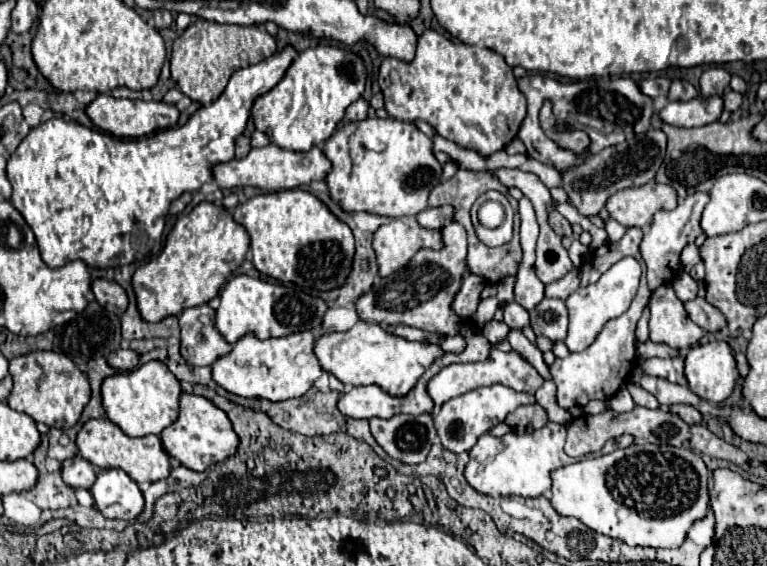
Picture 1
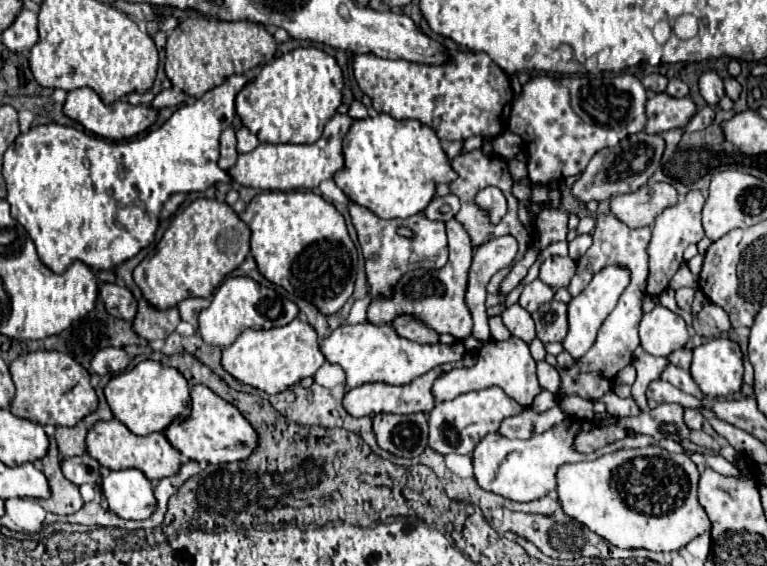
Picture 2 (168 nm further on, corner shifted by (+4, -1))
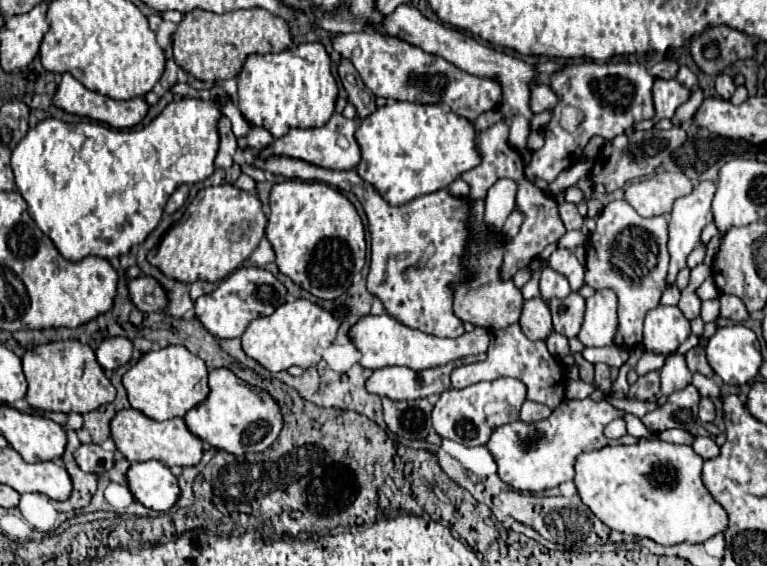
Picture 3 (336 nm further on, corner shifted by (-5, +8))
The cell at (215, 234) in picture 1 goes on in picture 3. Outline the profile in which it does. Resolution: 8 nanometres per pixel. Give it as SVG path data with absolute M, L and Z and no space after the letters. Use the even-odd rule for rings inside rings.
M235 185L207 187L197 193L181 221L167 231L159 247L147 255L147 261L169 279L187 285L199 279L215 283L245 263L265 235L265 223L267 217L255 195Z

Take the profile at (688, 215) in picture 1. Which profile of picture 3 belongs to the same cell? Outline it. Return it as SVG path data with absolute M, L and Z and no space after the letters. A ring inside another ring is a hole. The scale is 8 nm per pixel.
M701 181L697 187L693 187L693 191L689 195L679 197L673 205L673 211L669 213L669 243L667 243L667 249L669 249L669 255L671 255L669 273L667 273L667 283L669 285L675 283L675 277L677 277L679 269L683 269L687 265L689 253L701 243L699 241L701 229L713 221L713 213L711 213L713 195L715 195L715 183Z

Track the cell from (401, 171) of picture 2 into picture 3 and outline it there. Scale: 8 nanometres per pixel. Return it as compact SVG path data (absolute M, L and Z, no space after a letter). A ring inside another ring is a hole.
M387 101L387 105L379 107L367 119L361 121L361 125L357 127L355 139L361 147L361 163L357 165L355 171L359 173L363 181L371 183L389 205L405 205L421 195L429 195L439 189L445 189L465 171L481 163L481 157L475 147L473 123L469 123L463 117L457 117L453 111L447 111L441 105Z

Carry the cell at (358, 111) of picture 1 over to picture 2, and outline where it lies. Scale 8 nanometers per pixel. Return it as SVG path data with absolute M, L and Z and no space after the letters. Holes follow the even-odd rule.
M336 114L328 120L320 140L316 140L314 144L260 144L256 150L240 154L228 174L238 184L260 190L314 190L320 186L320 182L334 178L334 174L344 168L342 138L348 132L350 124L352 118L348 114Z

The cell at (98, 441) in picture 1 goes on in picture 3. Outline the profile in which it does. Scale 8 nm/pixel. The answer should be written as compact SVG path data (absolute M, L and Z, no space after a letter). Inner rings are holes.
M123 409L115 413L115 419L111 419L111 437L117 445L117 451L129 463L157 459L167 467L173 467L173 465L191 467L191 465L197 465L203 455L201 441L195 435L191 435L185 421L179 417L169 421L153 421L135 409Z

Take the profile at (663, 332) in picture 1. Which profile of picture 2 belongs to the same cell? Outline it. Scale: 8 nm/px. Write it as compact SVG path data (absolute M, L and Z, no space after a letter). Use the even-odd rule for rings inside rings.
M656 304L656 308L640 320L640 344L652 356L668 356L684 348L690 334L686 322L672 310Z

